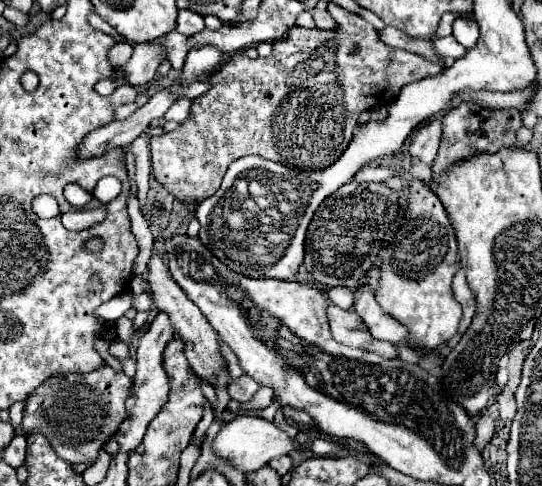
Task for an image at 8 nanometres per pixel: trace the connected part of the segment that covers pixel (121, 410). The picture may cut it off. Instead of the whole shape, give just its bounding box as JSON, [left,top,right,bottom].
[21,371,133,463]

